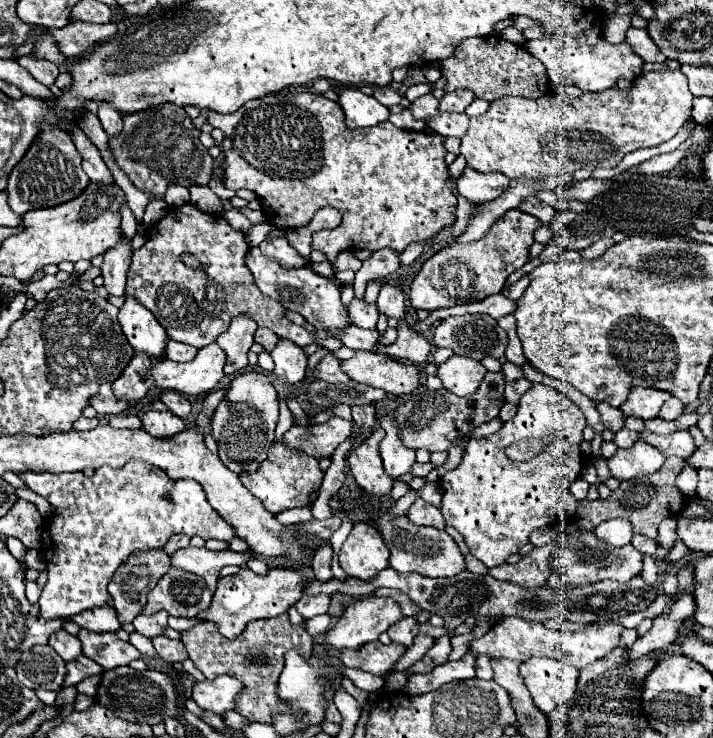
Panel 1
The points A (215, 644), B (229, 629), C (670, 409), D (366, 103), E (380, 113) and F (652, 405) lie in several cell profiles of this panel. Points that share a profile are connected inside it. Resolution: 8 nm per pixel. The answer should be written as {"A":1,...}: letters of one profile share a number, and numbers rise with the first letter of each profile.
{"A":1,"B":2,"C":3,"D":4,"E":4,"F":5}

